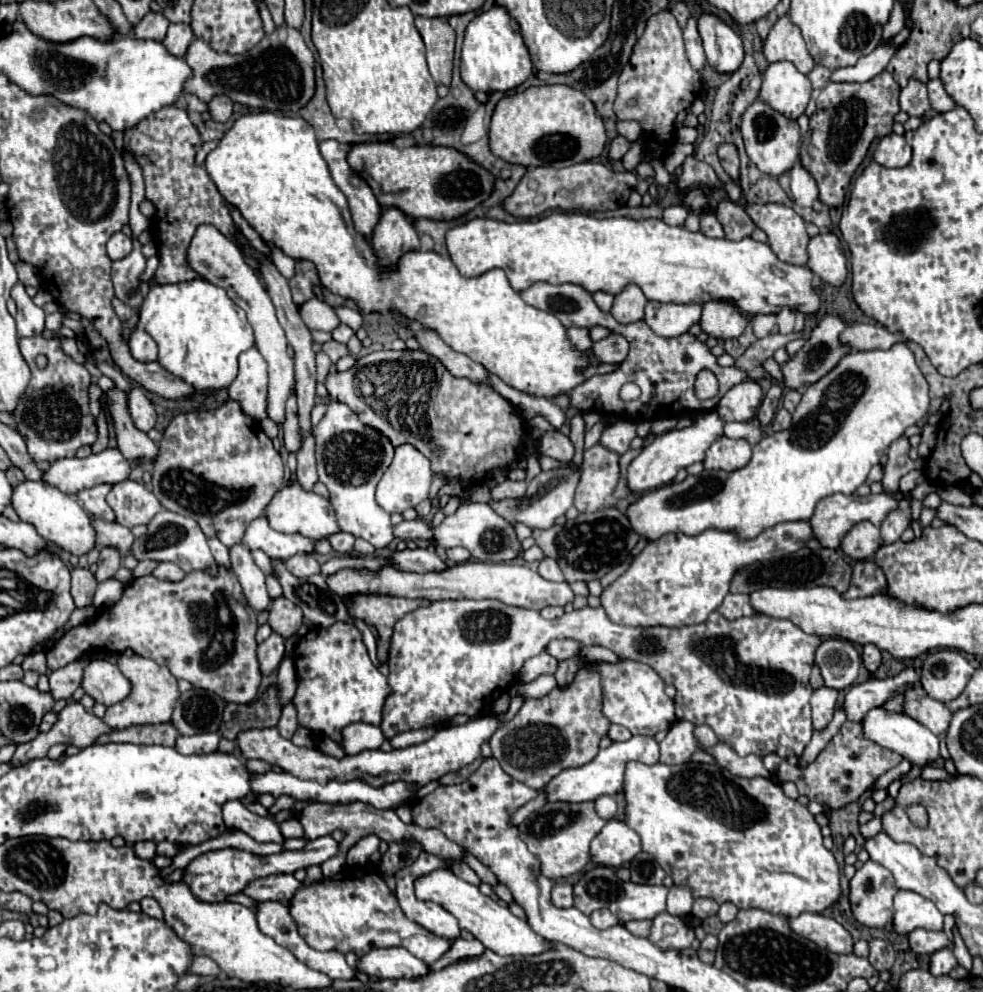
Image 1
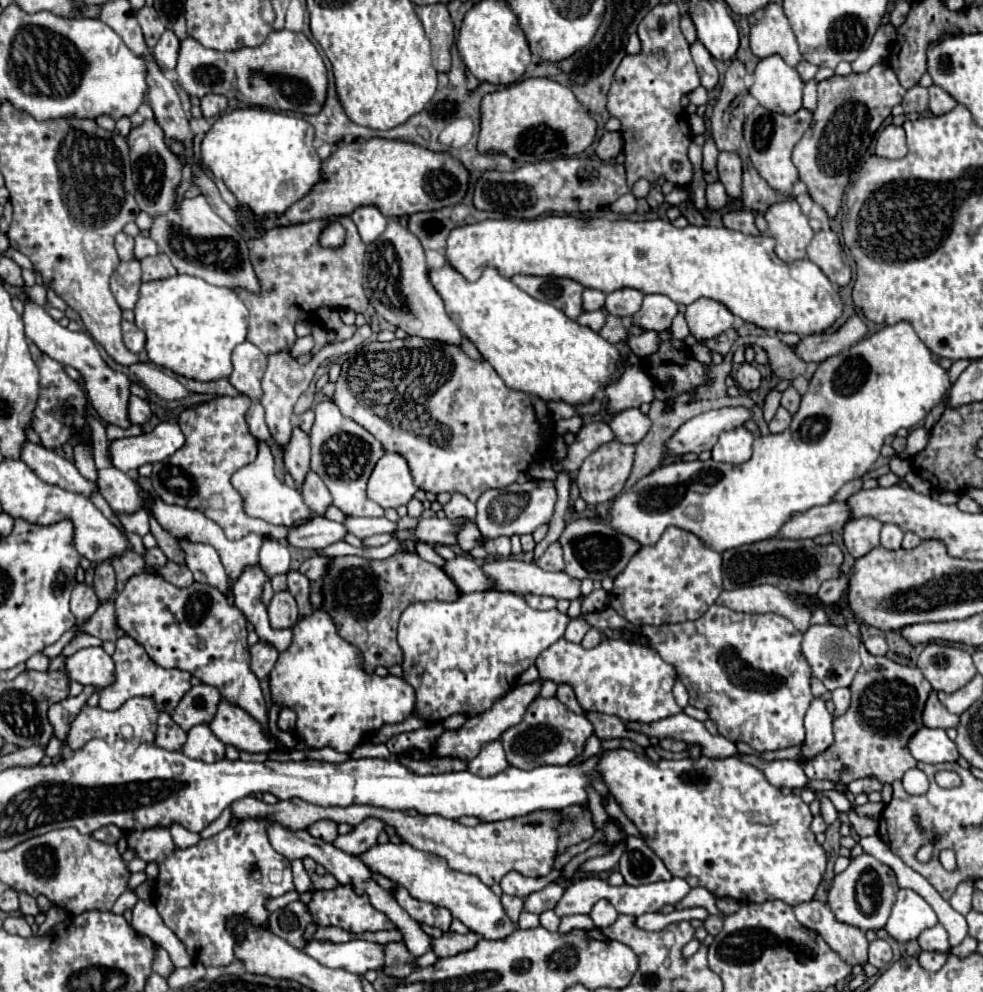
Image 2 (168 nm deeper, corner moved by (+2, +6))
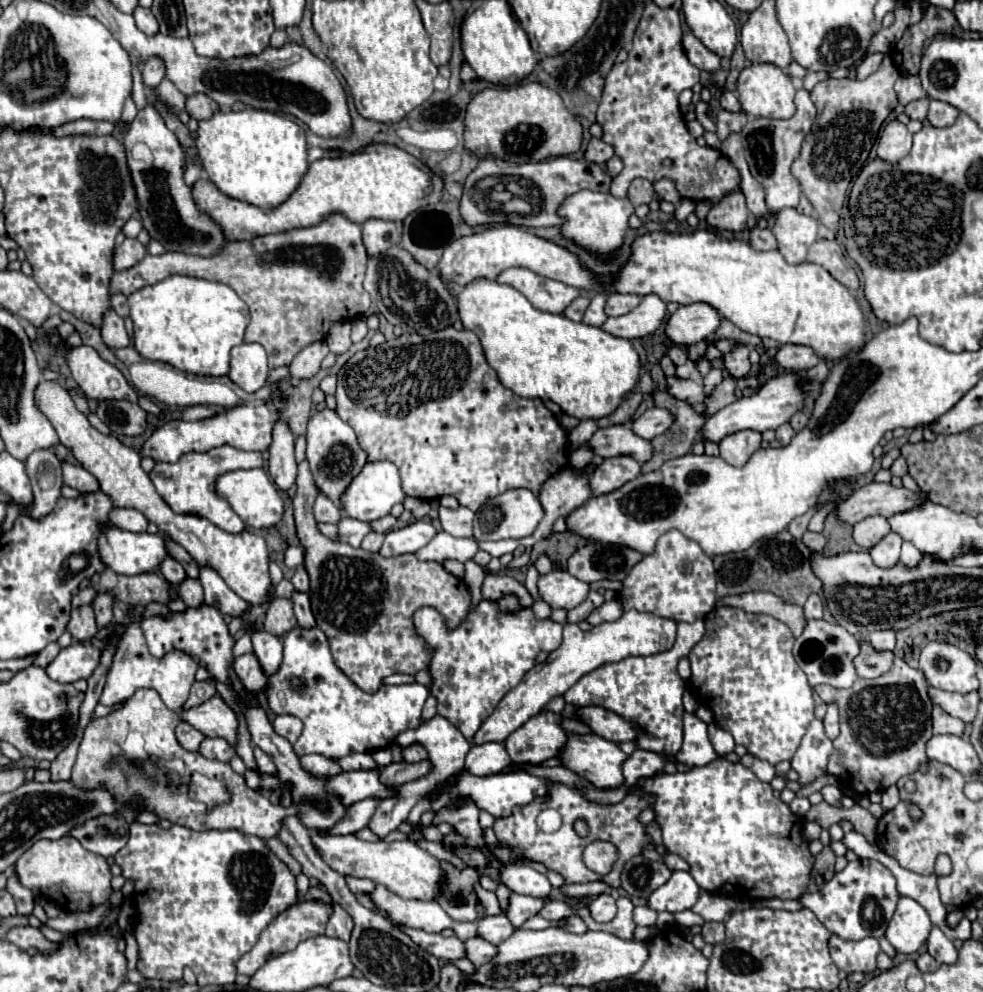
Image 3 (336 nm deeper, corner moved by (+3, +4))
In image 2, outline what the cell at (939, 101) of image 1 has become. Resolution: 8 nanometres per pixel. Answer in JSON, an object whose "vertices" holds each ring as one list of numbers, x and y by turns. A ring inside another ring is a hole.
{"vertices":[[929,86,929,110,935,116,943,116,945,112,951,112,957,106,957,102,939,86]]}

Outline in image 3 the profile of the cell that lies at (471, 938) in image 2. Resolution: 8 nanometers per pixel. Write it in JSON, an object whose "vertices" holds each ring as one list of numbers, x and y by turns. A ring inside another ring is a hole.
{"vertices":[[474,936,474,938,468,938,464,942,464,948,466,948,466,958,474,964,474,966,482,966,484,962,490,962,492,956,496,954,496,946,482,940,480,936]]}

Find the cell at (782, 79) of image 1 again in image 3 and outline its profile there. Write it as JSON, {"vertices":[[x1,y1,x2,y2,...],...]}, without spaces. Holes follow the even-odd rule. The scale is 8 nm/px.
{"vertices":[[752,64,744,68,738,76,738,94,740,104,750,116,764,116,764,118,792,118,796,112,794,106,794,94,796,88,792,84,792,78,774,64]]}

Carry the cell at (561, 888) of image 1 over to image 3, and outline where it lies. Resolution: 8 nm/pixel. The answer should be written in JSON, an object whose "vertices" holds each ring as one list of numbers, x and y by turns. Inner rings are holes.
{"vertices":[[512,894,510,896,510,906,506,910,506,916,514,924,514,928,520,928,530,916,538,914,546,902,548,902,548,898,534,898,534,896]]}

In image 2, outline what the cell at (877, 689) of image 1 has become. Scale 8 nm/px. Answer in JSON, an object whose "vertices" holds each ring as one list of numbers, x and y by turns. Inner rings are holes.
{"vertices":[[837,688,831,694,833,694,833,704,835,704,833,720,837,720,837,716,841,716,851,704,851,690,849,688]]}

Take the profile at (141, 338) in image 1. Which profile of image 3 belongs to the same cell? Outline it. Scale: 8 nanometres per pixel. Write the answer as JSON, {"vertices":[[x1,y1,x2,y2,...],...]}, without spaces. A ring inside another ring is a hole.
{"vertices":[[110,310,104,318,104,324,100,328,102,332,102,340,110,346,110,348,126,348,132,344,126,328,124,328,124,320,114,312]]}

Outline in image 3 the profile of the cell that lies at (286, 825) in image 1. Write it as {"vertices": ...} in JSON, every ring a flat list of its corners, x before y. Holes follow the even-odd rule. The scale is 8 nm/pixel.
{"vertices":[[366,798,364,802,356,802,350,808,346,808,346,814,332,828,328,828,328,830,316,830,314,828,312,832,316,832,316,834,332,834,332,836,334,834,340,836,340,834,358,832,358,830,366,828,368,818,372,816,372,810,376,810,376,806,378,806,378,802,372,802,372,798]]}

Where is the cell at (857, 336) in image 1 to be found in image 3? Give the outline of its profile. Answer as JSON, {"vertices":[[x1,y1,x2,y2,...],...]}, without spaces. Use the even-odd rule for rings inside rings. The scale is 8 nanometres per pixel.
{"vertices":[[780,346,778,354,774,356,776,362,786,370,806,370,818,364,818,354,808,346]]}

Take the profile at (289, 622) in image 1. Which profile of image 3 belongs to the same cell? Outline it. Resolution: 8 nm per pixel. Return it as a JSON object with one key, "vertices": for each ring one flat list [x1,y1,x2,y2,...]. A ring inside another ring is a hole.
{"vertices":[[272,598,270,608,264,616,264,628,274,636,284,636,288,630,296,626,296,616,292,610,290,598]]}

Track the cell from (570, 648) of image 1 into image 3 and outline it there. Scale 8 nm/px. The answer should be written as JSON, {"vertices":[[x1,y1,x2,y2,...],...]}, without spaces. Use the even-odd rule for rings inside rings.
{"vertices":[[610,600,610,602,604,602,600,608,596,608,596,610,592,612,592,616,590,616,586,622,590,622,592,626,596,626,596,624,602,624,602,622,616,620,616,618,620,618,622,614,624,614,624,612,622,612,620,602]]}

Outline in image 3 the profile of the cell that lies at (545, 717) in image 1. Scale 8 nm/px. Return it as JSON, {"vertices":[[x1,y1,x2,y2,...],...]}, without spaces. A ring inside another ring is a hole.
{"vertices":[[542,710,524,726,506,738,506,750,514,762,542,764,560,756,568,742,568,732,562,728,562,716]]}

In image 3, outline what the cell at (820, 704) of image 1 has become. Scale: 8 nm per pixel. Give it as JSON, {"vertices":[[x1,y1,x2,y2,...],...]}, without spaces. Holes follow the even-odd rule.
{"vertices":[[814,718,802,738,800,748,792,758,792,768,800,774,800,784,810,784,826,772,826,762,832,754,832,740,826,736,822,720]]}

